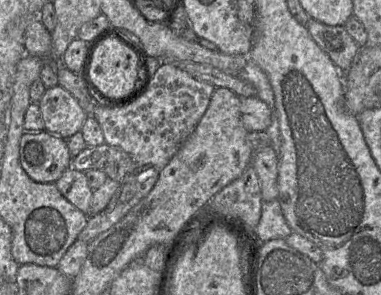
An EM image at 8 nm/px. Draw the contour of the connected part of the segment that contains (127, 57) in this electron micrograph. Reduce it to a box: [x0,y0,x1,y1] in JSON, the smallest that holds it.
[89,37,137,97]

